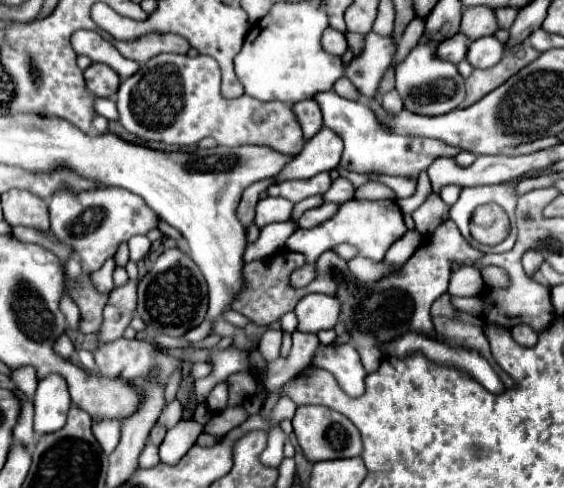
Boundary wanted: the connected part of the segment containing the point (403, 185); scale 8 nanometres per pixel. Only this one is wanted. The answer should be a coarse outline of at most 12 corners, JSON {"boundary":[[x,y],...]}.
{"boundary":[[374,176],[372,182],[390,186],[398,200],[412,196],[416,180]]}

